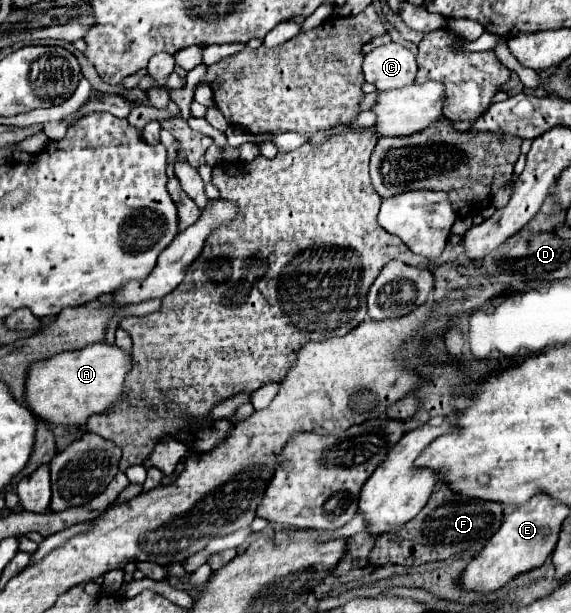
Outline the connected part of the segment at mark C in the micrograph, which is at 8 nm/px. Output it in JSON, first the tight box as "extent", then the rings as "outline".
{"extent":[363,42,417,90],"outline":[[[397,42],[379,46],[365,54],[363,74],[365,80],[373,82],[379,90],[411,86],[417,76],[415,54]]]}

